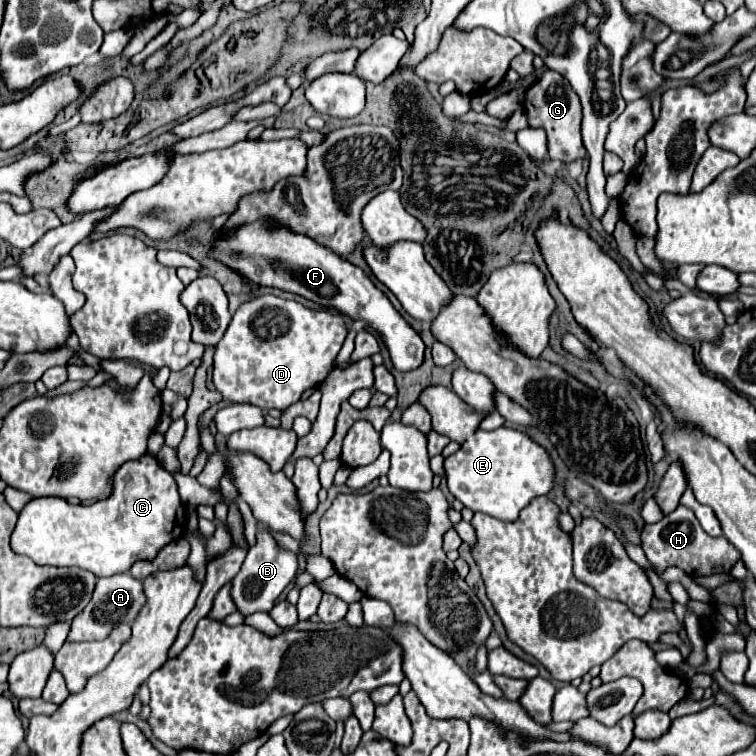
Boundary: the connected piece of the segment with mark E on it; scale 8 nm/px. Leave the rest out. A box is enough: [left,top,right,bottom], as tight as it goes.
[445,429,553,521]

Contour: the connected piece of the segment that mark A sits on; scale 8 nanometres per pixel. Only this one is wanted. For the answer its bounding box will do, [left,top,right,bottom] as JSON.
[67,573,145,643]

